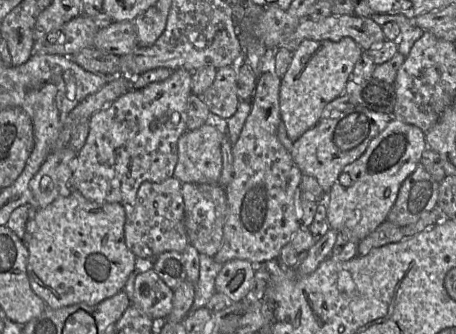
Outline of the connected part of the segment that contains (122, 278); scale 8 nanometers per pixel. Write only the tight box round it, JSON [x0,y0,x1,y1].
[25,190,140,309]

